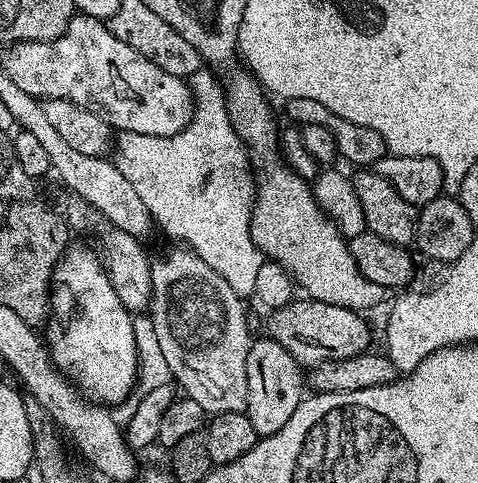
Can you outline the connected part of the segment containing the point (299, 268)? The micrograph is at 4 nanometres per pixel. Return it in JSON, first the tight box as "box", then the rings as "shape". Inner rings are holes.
{"box":[226,72,385,312],"shape":[[[248,72],[243,73],[234,75],[226,82],[226,101],[230,120],[248,147],[251,165],[258,171],[256,197],[252,203],[254,244],[260,248],[265,259],[278,263],[292,277],[293,283],[308,293],[305,295],[311,301],[368,312],[371,306],[383,300],[385,287],[374,284],[364,275],[356,263],[349,239],[317,204],[309,179],[295,174],[292,171],[295,169],[282,161],[278,153],[276,118],[264,99],[266,91],[259,78]]]}

